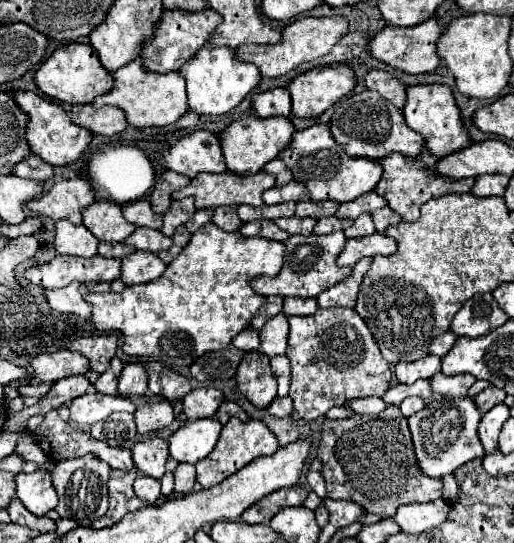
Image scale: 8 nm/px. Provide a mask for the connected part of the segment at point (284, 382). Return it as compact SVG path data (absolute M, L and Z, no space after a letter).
M273 356L273 358L271 358L271 370L273 370L273 376L275 376L277 384L279 384L277 396L287 396L289 384L291 384L289 358L287 358L287 356Z

